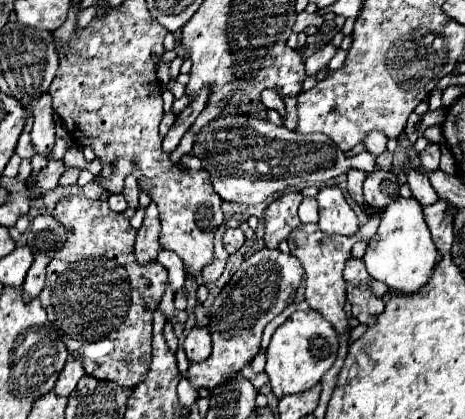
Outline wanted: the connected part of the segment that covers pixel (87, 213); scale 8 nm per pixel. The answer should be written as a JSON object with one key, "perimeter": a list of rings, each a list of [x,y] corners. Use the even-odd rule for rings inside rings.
{"perimeter":[[[64,196],[56,208],[54,218],[60,220],[68,232],[64,248],[48,264],[46,286],[38,296],[48,312],[48,320],[58,328],[62,342],[72,358],[82,360],[86,374],[98,380],[110,380],[124,388],[134,388],[146,378],[152,360],[152,312],[160,304],[168,272],[162,264],[154,262],[138,266],[134,260],[136,230],[124,218],[124,214],[110,212],[102,200],[90,200],[86,196]]]}

